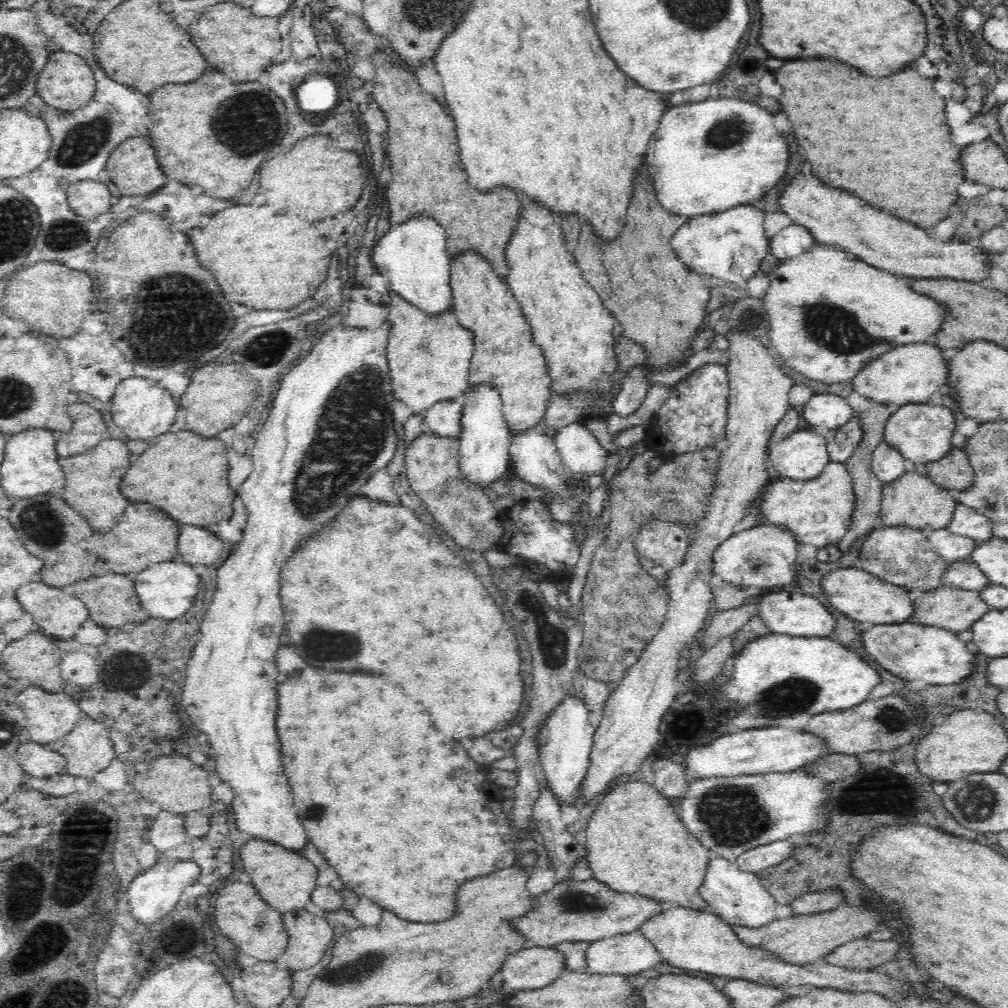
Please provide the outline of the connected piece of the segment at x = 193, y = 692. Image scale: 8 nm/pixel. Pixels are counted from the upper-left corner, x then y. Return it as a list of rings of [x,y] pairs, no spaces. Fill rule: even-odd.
[[[386,320],[370,330],[369,328],[356,328],[355,326],[347,326],[341,323],[339,326],[326,331],[316,345],[312,345],[310,352],[302,358],[302,362],[287,370],[284,374],[284,380],[281,380],[282,386],[280,390],[275,391],[275,398],[272,401],[272,410],[258,434],[258,440],[252,448],[252,462],[254,462],[254,470],[248,476],[248,480],[238,488],[238,498],[244,500],[244,506],[248,510],[248,522],[243,525],[243,538],[235,546],[231,546],[231,551],[227,559],[217,570],[217,586],[213,594],[212,604],[204,620],[200,626],[201,636],[198,642],[193,646],[190,652],[190,660],[186,666],[186,684],[182,690],[182,704],[186,714],[190,716],[190,722],[194,724],[193,728],[198,733],[204,733],[210,742],[207,746],[211,746],[216,750],[215,760],[217,767],[214,769],[217,776],[223,782],[228,782],[232,786],[233,800],[231,808],[235,815],[235,824],[240,832],[246,832],[252,837],[261,837],[264,840],[273,841],[274,844],[285,845],[286,848],[293,848],[302,853],[302,848],[306,844],[306,832],[298,820],[296,814],[296,806],[292,802],[292,794],[288,788],[288,780],[284,776],[284,766],[282,766],[282,754],[280,754],[280,740],[278,740],[278,732],[276,732],[276,714],[278,714],[278,668],[276,668],[276,650],[280,646],[280,636],[286,634],[286,620],[282,616],[282,605],[280,592],[280,576],[281,568],[285,566],[286,560],[298,550],[298,544],[304,538],[310,538],[312,534],[316,534],[318,530],[322,530],[330,520],[334,520],[338,516],[338,512],[342,512],[350,498],[360,496],[358,490],[362,486],[362,480],[368,480],[374,472],[385,468],[392,462],[397,449],[397,433],[394,429],[394,400],[395,394],[391,385],[391,376],[389,360],[387,357],[387,344],[389,341],[392,324]],[[276,796],[286,796],[284,802],[278,802]]]

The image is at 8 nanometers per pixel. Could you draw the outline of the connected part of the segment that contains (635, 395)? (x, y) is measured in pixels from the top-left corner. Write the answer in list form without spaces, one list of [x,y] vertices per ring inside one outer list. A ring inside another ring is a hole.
[[[634,366],[621,381],[613,402],[613,413],[626,418],[640,409],[646,399],[650,384],[647,382],[642,366]]]

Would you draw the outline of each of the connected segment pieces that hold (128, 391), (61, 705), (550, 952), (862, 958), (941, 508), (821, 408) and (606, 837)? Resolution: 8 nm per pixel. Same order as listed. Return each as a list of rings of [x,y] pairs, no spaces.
[[[130,377],[124,379],[115,389],[111,401],[112,425],[126,432],[132,440],[148,440],[160,434],[166,434],[176,420],[178,404],[170,396],[168,388],[160,388],[157,381]]]
[[[30,685],[17,698],[18,706],[23,710],[24,726],[30,733],[30,741],[43,745],[48,744],[50,741],[62,738],[79,722],[80,708],[76,702],[80,702],[80,700],[76,698],[74,693],[68,693],[67,690],[46,692],[42,687]]]
[[[530,945],[506,958],[501,974],[501,992],[510,994],[518,990],[544,988],[552,984],[565,966],[566,954],[555,947]]]
[[[858,938],[834,952],[823,956],[823,961],[829,961],[833,965],[842,965],[849,969],[870,969],[880,966],[894,958],[894,954],[902,946],[896,940],[867,940]]]
[[[906,472],[891,483],[883,483],[882,492],[880,516],[884,526],[908,526],[927,531],[947,528],[958,506],[953,492],[916,472]]]
[[[825,391],[812,395],[804,404],[803,418],[810,423],[814,434],[825,437],[830,430],[847,424],[855,414],[846,398]]]
[[[644,781],[612,788],[586,825],[586,858],[593,879],[610,889],[641,893],[664,904],[694,909],[704,904],[699,889],[710,862],[709,848],[686,828],[676,804],[664,796]]]

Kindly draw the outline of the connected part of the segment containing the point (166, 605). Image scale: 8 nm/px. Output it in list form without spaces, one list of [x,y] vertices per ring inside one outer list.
[[[164,562],[164,564],[152,564],[148,570],[140,572],[134,580],[134,586],[142,606],[154,616],[154,618],[166,618],[174,620],[178,616],[184,616],[194,604],[194,598],[200,592],[201,575],[192,569],[187,562]]]

